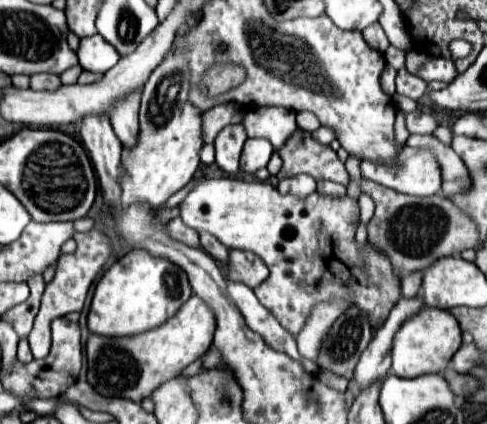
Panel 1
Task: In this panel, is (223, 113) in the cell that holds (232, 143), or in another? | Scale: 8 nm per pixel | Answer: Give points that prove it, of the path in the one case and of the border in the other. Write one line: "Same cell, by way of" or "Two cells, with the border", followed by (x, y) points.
Two cells, with the border (213, 143), (215, 142), (216, 136), (220, 133), (220, 130), (222, 130), (222, 128), (225, 128), (230, 124), (239, 124), (242, 122)

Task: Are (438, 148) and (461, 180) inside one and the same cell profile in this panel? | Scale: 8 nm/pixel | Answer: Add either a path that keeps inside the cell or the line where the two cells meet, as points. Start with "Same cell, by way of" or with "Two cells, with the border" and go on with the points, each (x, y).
Same cell, by way of (450, 163)

